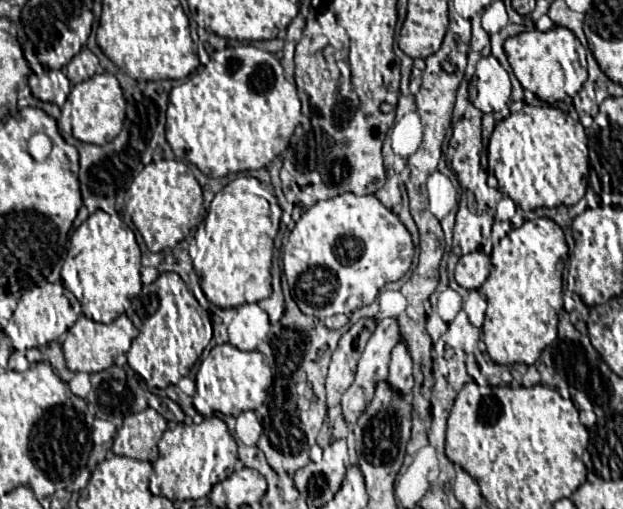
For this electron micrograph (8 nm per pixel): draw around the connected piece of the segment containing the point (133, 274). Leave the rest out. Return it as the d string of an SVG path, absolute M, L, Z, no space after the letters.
M95 211L72 233L61 277L79 300L82 313L93 321L111 323L129 309L131 299L141 291L141 251L133 231L118 215Z

